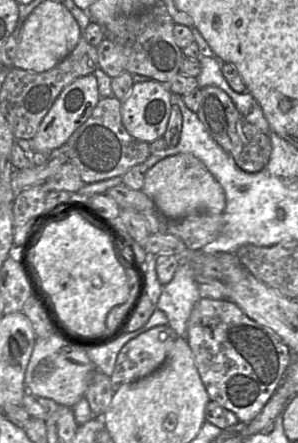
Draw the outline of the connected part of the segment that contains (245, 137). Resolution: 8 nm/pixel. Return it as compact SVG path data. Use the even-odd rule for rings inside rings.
M216 86L201 88L202 100L196 113L210 137L232 156L237 166L247 173L261 171L268 163L272 151L270 138L246 121L231 98Z

